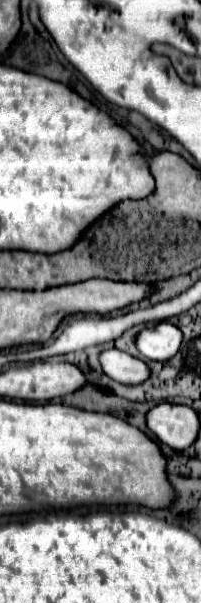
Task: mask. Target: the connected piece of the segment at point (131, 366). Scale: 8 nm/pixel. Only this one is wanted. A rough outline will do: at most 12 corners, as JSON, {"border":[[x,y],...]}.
{"border":[[119,349],[101,351],[99,363],[107,377],[139,385],[149,369]]}

